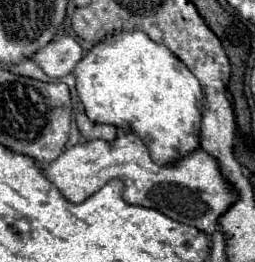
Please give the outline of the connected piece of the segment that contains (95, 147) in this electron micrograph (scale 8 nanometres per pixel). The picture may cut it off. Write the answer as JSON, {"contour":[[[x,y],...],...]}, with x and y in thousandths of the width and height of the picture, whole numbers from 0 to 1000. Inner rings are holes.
{"contour":[[[525,508],[471,515],[439,546],[400,531],[314,546],[251,576],[220,615],[188,622],[173,637],[173,660],[282,775],[322,775],[384,721],[400,721],[431,683],[463,676],[494,698],[494,775],[612,798],[667,836],[753,859],[800,889],[839,889],[855,866],[855,828],[933,760],[902,698],[871,676],[855,615],[808,576],[769,569],[690,630],[627,637],[596,615],[573,553]]]}

